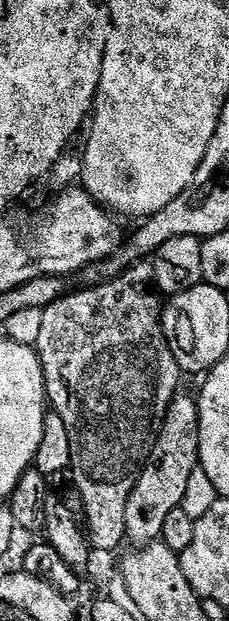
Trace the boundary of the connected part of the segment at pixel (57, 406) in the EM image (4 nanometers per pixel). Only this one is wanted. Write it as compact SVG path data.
M140 262L134 264L129 270L125 270L120 276L112 280L83 286L80 292L70 292L68 291L60 296L50 306L43 309L41 334L37 338L34 347L38 351L39 361L43 364L43 377L47 383L47 398L50 407L65 422L65 430L69 430L69 446L71 447L71 467L69 472L70 475L74 476L77 486L81 490L84 514L86 516L85 532L89 537L90 547L96 553L111 552L114 548L121 547L127 540L125 505L129 503L129 494L133 490L135 483L139 481L139 475L143 473L143 465L154 447L155 439L159 436L159 431L163 425L165 414L171 405L171 400L180 391L179 376L181 377L181 369L177 358L173 358L173 350L169 350L169 342L163 333L161 296L155 287L155 275L150 263Z

